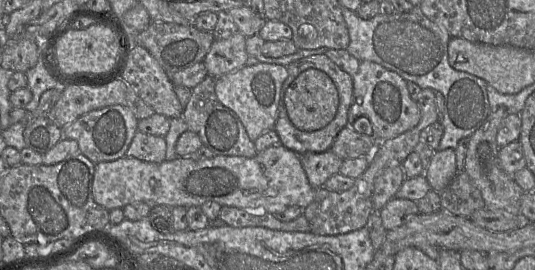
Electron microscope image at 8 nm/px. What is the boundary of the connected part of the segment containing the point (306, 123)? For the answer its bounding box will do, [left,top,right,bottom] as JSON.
[284,68,339,132]

